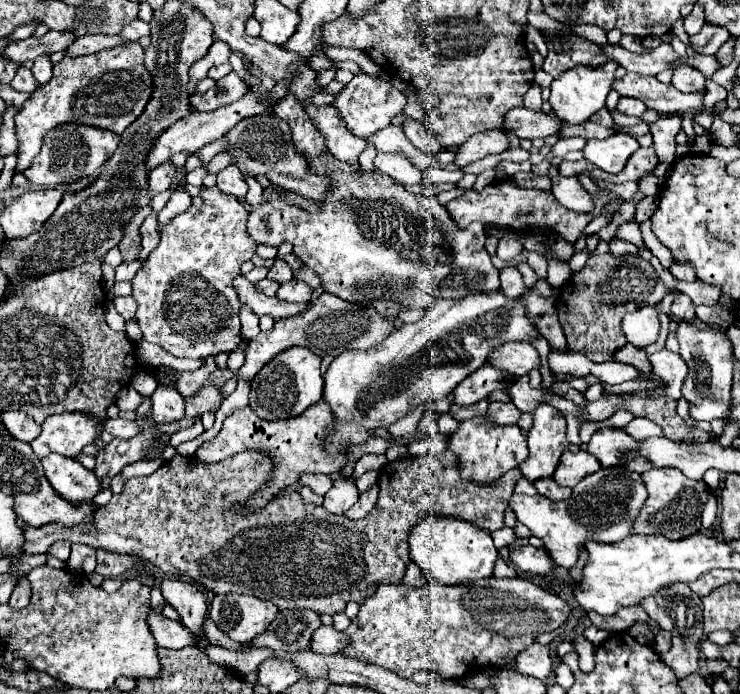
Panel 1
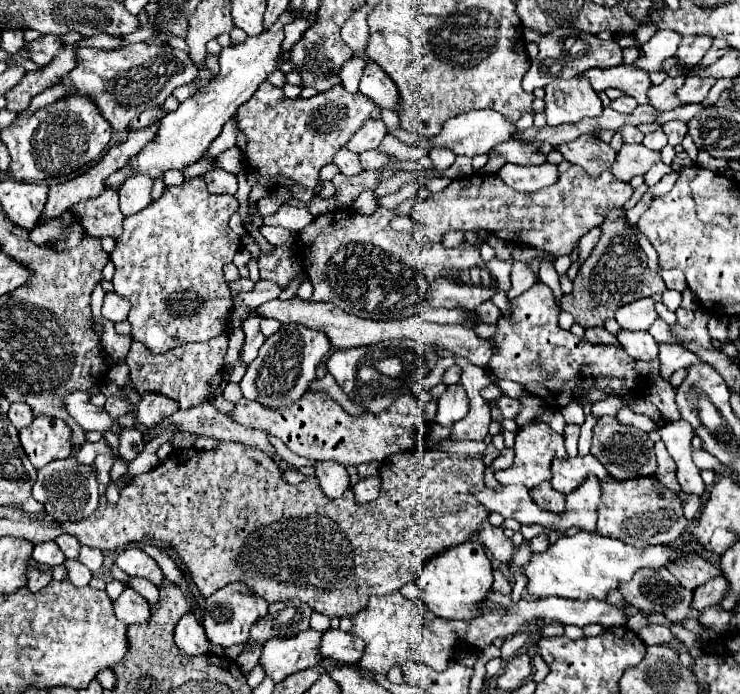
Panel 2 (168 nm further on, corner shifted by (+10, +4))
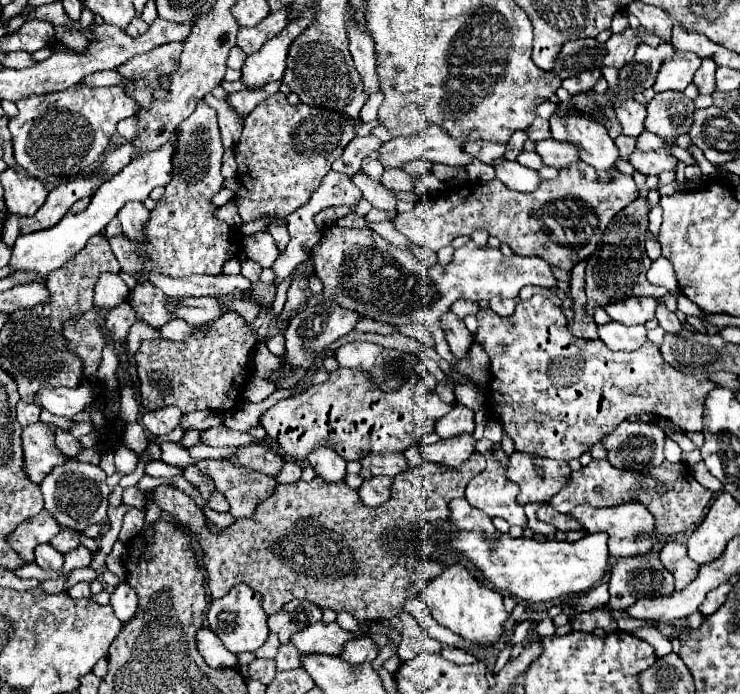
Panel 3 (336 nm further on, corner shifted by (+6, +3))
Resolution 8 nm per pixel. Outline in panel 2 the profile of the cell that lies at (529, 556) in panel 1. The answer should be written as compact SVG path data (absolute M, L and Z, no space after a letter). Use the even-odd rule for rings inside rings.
M489 522L483 524L483 530L479 532L479 542L491 550L491 554L503 562L503 564L509 564L513 560L513 554L515 554L515 544L511 542L511 538L507 538L503 534L503 528L495 528L491 526Z

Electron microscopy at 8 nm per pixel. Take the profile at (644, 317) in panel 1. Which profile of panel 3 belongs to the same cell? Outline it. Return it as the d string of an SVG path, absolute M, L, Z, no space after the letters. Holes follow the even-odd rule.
M625 297L621 301L605 305L607 315L613 321L621 321L625 325L645 325L655 317L657 301L653 297Z

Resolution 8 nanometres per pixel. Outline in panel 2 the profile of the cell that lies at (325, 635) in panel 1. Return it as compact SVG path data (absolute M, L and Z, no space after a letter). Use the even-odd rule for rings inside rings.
M333 628L325 630L319 640L319 652L323 656L329 656L345 664L357 664L357 660L361 658L363 646L365 644L361 638L343 630L333 630Z

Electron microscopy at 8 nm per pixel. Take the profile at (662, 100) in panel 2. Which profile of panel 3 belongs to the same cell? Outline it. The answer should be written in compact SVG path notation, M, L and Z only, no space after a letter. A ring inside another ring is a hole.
M657 93L655 99L647 105L645 129L659 135L665 141L665 147L675 147L675 139L683 133L689 133L694 122L694 111L694 103L683 93Z

